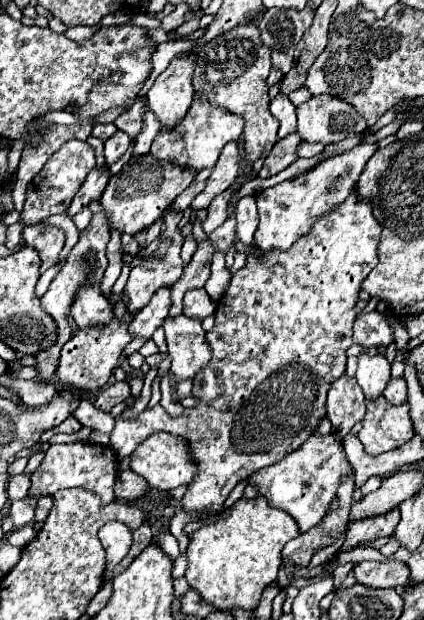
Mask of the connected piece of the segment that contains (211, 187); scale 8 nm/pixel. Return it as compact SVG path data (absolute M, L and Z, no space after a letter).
M230 142L222 148L222 154L210 174L210 178L206 180L206 188L204 192L200 192L194 202L192 202L192 210L206 210L210 206L210 202L222 194L226 188L232 186L236 174L238 174L238 144Z

